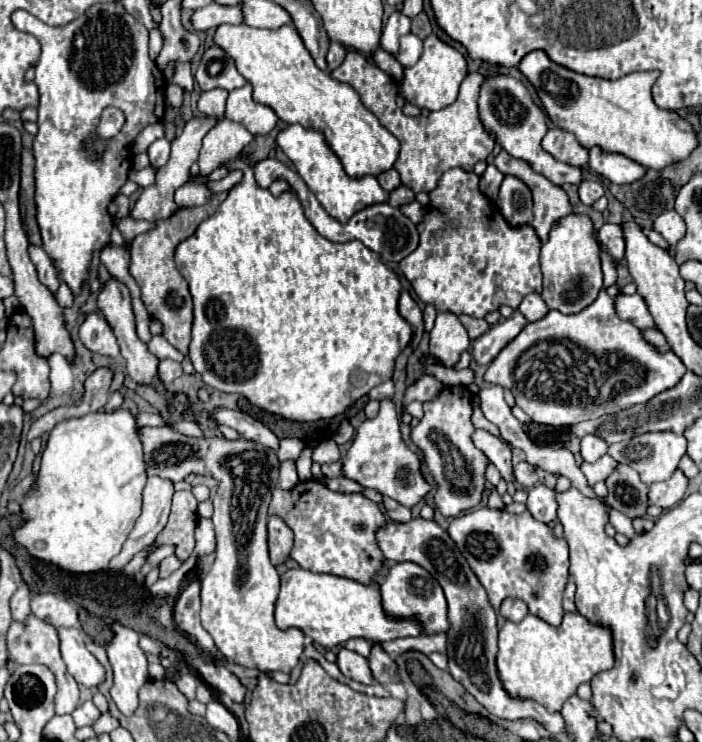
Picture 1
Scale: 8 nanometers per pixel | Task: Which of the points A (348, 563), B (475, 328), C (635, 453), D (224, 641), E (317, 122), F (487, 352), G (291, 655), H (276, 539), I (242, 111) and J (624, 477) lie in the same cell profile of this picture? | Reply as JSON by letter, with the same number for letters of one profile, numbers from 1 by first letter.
{"A":1,"B":2,"C":3,"D":4,"E":5,"F":6,"G":4,"H":7,"I":8,"J":9}

